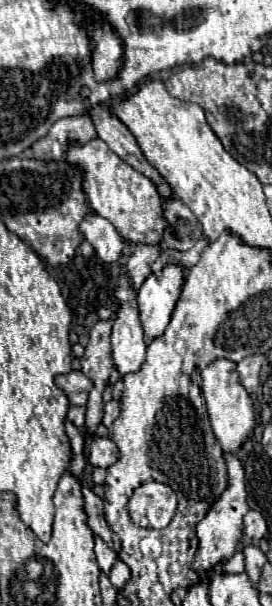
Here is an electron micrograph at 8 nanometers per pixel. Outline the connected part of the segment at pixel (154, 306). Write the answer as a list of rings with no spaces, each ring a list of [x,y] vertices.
[[[165,265],[159,273],[151,273],[139,289],[139,315],[145,335],[159,337],[169,325],[175,303],[183,287],[183,267]]]

